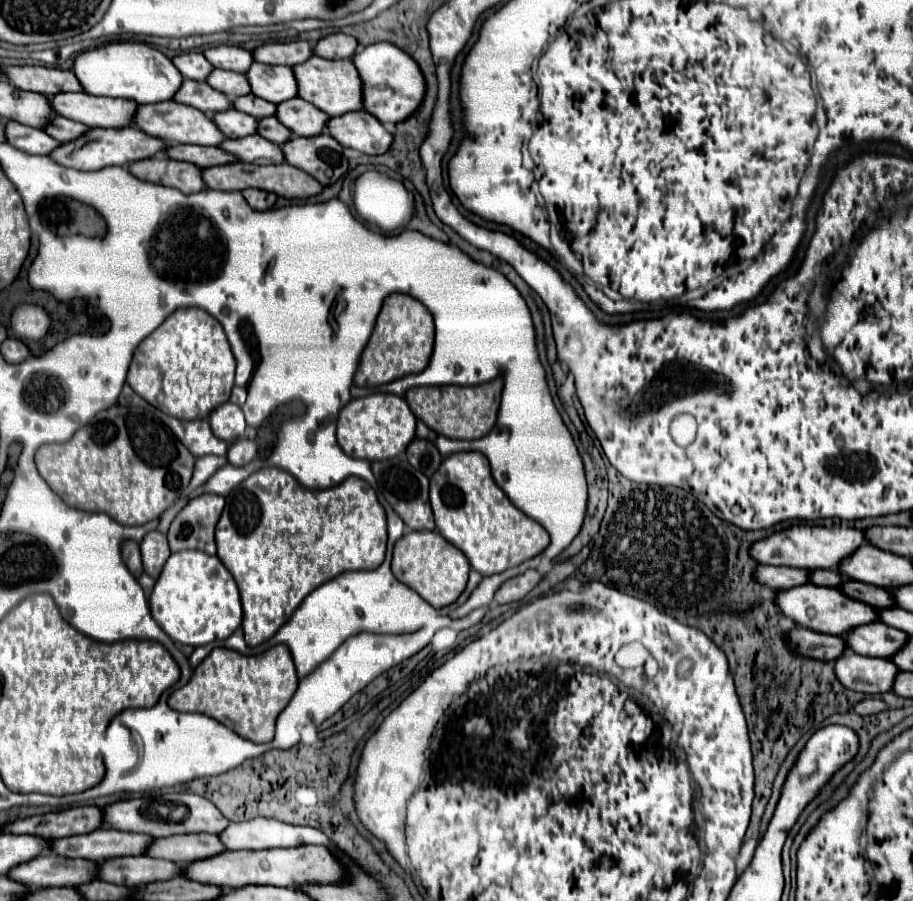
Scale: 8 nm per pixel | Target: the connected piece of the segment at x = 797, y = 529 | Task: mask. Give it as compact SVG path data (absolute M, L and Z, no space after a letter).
M791 526L783 532L775 532L773 536L759 540L751 548L751 556L759 564L771 564L771 566L793 566L793 568L837 568L845 558L849 558L857 548L861 548L867 542L865 532L857 528L847 526Z

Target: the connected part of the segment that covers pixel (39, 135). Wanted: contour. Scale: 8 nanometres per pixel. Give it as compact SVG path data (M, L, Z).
M7 122L7 142L19 150L41 156L49 156L53 148L61 146L61 142L53 140L45 130L23 126L17 122Z

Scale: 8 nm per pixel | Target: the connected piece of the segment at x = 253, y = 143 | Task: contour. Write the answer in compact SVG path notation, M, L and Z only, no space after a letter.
M259 134L241 138L241 140L225 140L221 144L221 148L235 154L241 162L249 162L249 164L281 164L281 162L285 162L281 146L265 140Z

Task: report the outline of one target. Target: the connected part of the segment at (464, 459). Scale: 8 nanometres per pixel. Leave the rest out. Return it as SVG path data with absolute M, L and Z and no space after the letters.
M457 452L445 458L431 478L429 496L437 530L469 558L469 564L481 576L515 568L549 546L547 530L509 502L495 484L487 458L479 452Z

